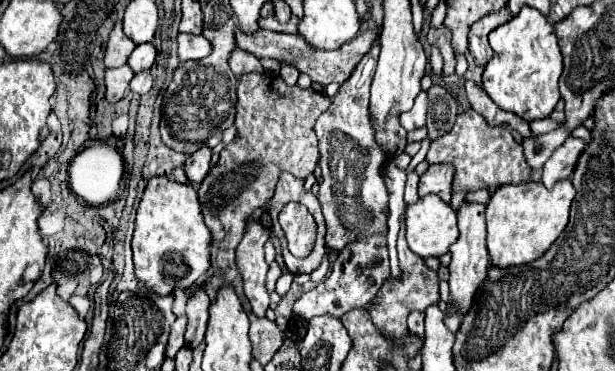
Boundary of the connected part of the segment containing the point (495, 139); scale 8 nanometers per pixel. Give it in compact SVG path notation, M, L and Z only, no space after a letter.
M472 108L458 114L452 130L440 138L436 138L428 150L426 160L430 164L452 164L454 166L454 192L476 192L488 190L494 192L504 184L524 184L532 180L532 168L524 158L524 148L518 144L510 130L502 126L490 126L484 116L474 112Z

